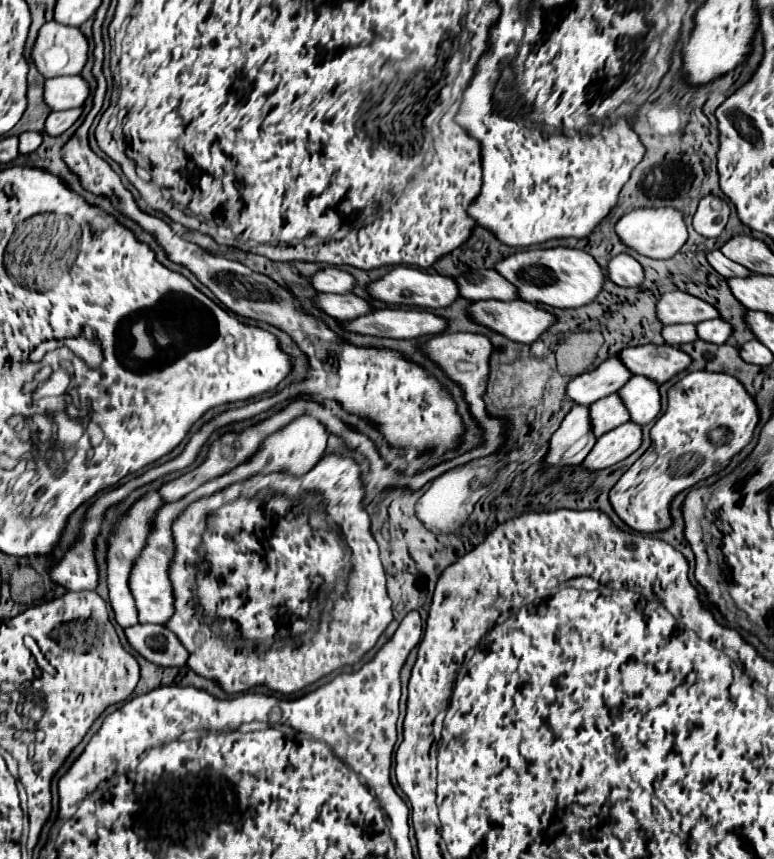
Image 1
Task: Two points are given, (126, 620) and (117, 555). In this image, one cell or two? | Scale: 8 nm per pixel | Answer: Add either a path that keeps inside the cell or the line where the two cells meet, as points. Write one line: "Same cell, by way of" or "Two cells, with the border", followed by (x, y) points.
Same cell, by way of (118, 587)

